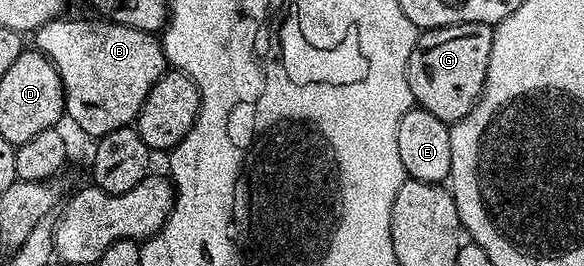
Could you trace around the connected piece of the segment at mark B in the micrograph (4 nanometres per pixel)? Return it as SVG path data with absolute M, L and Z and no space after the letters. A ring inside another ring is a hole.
M55 19L44 23L32 34L32 40L38 44L35 45L37 52L48 57L60 75L62 90L66 96L65 116L71 117L91 139L133 126L137 122L138 112L144 99L148 99L148 91L152 91L152 87L168 69L161 40L155 34L136 30L135 27L118 25L109 19L66 20Z

